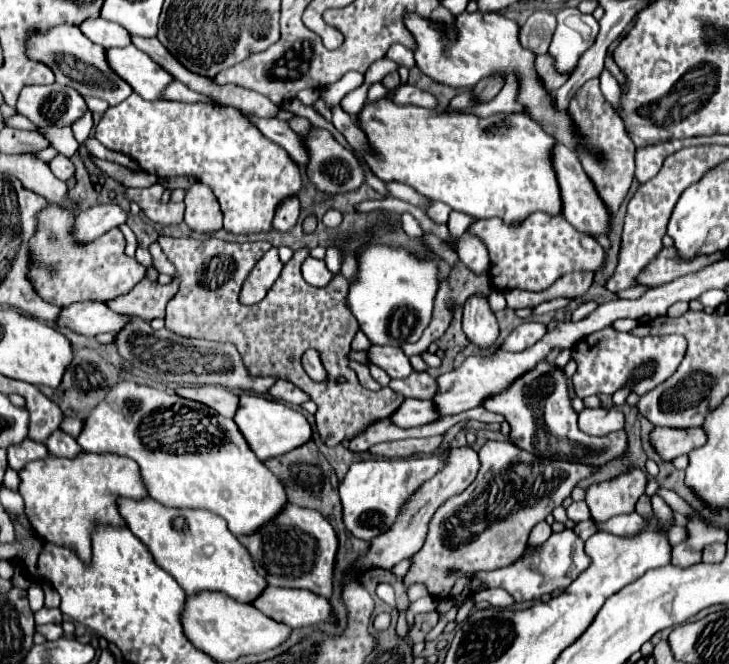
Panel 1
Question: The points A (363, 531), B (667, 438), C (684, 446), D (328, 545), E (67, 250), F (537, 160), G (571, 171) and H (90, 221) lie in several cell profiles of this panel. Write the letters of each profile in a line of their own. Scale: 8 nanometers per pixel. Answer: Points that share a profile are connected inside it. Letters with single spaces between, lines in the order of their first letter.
A
B C
D
E
F
G
H

